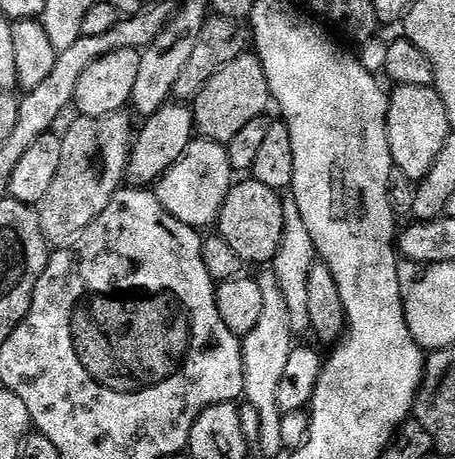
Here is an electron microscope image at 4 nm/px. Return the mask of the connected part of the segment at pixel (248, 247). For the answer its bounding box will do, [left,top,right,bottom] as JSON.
[216,178,284,265]

